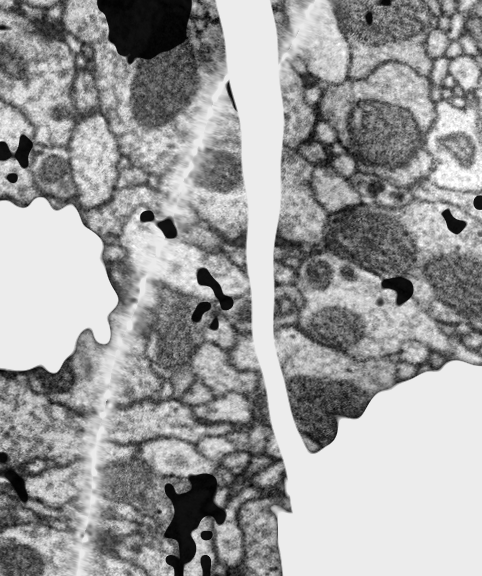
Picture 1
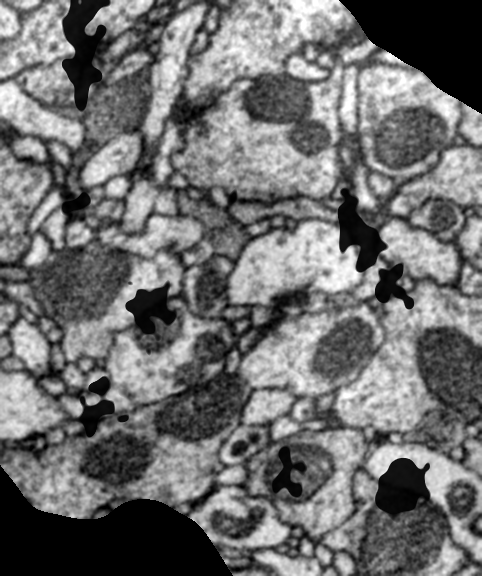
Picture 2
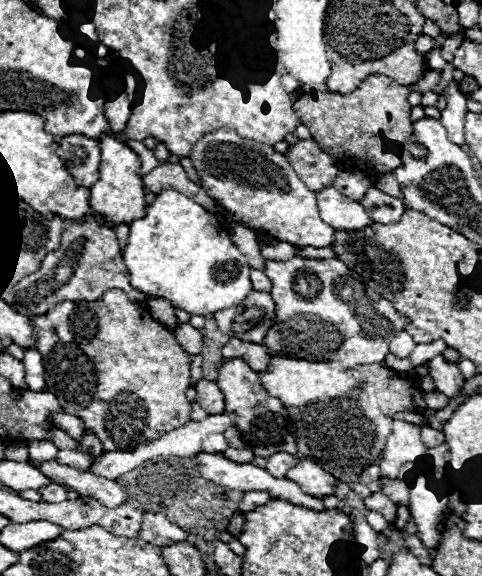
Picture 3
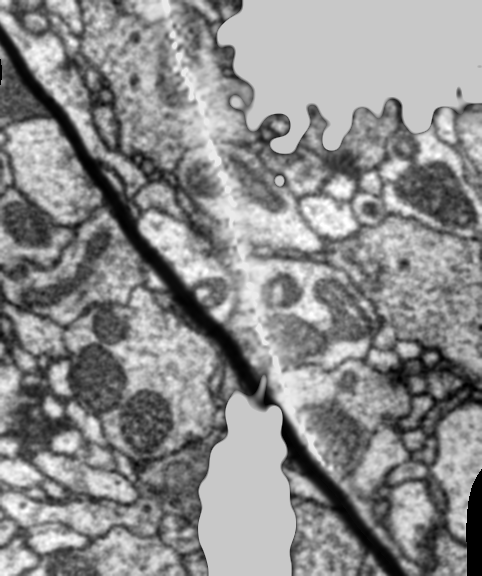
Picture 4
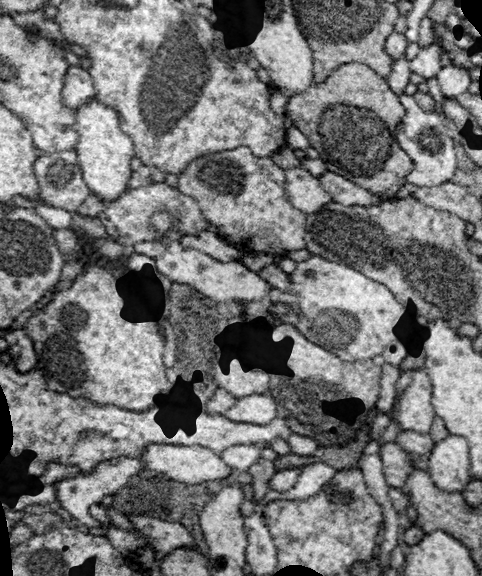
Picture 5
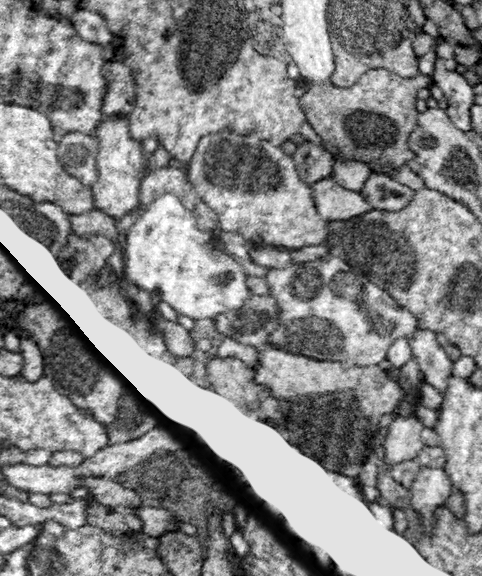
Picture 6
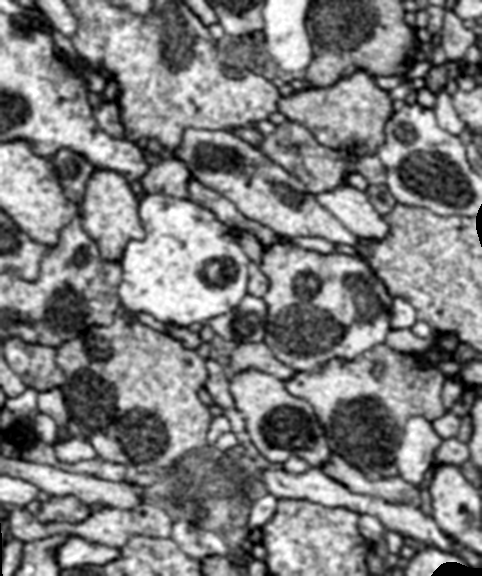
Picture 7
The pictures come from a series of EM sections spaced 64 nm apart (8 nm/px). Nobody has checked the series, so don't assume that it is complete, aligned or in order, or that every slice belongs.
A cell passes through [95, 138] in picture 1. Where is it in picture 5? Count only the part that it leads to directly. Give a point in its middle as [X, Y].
[104, 152]

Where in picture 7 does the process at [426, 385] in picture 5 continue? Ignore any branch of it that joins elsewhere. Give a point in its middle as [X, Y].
[420, 440]

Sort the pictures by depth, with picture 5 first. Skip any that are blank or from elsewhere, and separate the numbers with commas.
5, 1, 2, 6, 3, 4, 7

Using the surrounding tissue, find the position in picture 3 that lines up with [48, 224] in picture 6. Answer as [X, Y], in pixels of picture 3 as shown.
[47, 226]

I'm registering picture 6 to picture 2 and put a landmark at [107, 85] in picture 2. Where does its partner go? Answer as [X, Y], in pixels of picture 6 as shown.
[149, 505]

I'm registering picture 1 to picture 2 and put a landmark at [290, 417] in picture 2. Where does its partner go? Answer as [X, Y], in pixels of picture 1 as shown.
[338, 168]

